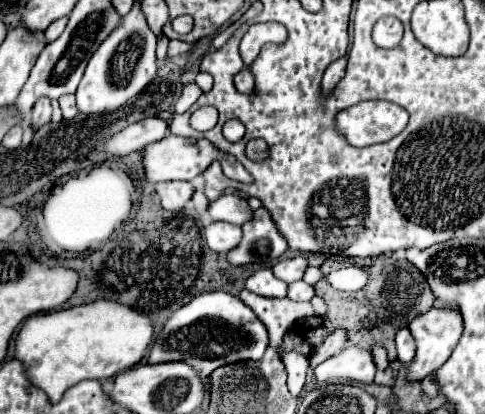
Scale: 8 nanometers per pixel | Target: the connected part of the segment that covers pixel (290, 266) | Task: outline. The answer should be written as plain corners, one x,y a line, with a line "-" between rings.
293,257
285,261
277,261
273,265
273,275
285,283
299,281
307,269
307,259
305,257

